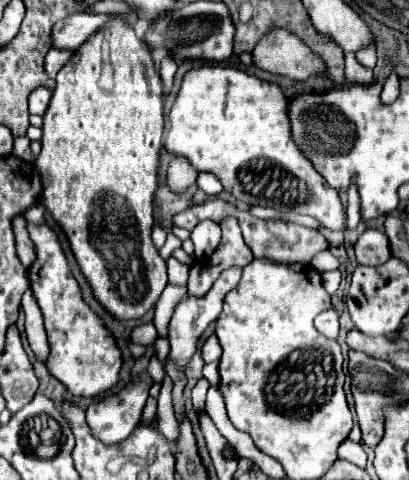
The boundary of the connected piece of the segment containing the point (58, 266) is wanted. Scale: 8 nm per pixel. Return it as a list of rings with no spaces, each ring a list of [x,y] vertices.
[[[28,222],[28,234],[36,248],[36,260],[28,268],[28,280],[32,294],[44,314],[44,324],[50,342],[48,370],[56,376],[74,396],[98,396],[118,384],[120,374],[120,350],[104,328],[102,320],[82,300],[80,286],[74,280],[68,260],[60,248],[58,236],[46,226]]]

